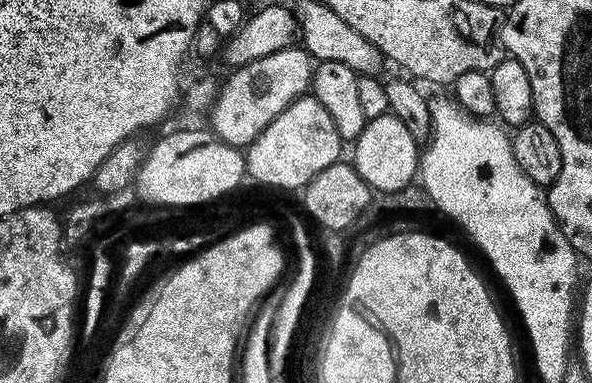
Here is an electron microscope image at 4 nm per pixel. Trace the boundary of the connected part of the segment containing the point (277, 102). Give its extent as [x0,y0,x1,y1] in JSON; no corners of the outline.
[208,44,314,148]

